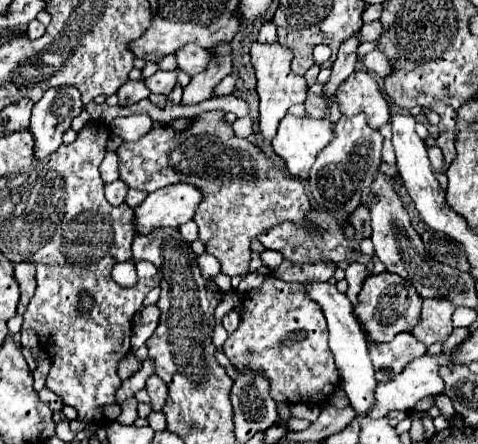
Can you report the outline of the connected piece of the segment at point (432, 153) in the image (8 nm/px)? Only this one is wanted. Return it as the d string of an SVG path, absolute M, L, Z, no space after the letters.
M432 146L428 149L428 157L435 173L446 171L442 151L437 146Z

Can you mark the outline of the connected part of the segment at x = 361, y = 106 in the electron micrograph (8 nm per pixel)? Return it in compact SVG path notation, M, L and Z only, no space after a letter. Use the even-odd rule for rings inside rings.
M354 72L336 90L336 100L344 116L366 114L372 128L380 128L390 122L390 104L384 100L378 84L368 72Z

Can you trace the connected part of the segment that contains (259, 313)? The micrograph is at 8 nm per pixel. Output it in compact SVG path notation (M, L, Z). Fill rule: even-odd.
M268 276L258 288L252 288L242 296L242 322L236 332L232 332L224 344L226 358L238 368L254 368L270 378L270 396L276 402L292 402L292 404L326 404L328 396L338 386L338 368L334 364L334 356L328 348L326 334L326 318L312 298L306 298L306 286L284 282L276 276Z

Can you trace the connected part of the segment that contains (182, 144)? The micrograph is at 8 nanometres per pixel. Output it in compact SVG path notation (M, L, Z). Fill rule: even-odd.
M224 110L190 118L186 130L156 126L136 142L122 142L116 152L120 156L120 180L128 188L150 194L170 184L188 182L202 190L204 198L192 220L198 224L206 252L220 260L222 272L230 278L248 274L252 238L284 220L300 226L310 210L304 184L274 166L258 146L236 138L224 120Z

